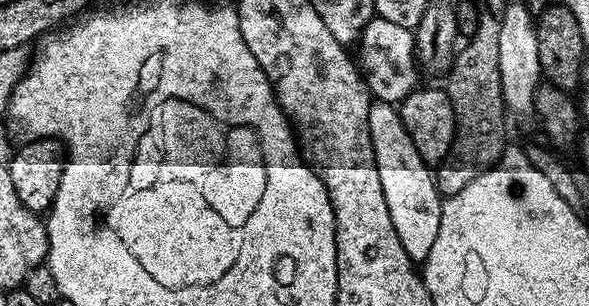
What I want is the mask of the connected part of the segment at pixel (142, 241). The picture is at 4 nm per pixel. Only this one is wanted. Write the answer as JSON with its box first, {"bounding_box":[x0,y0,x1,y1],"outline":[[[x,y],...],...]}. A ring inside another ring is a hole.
{"bounding_box":[114,183,240,288],"outline":[[[178,183],[165,184],[160,187],[152,188],[151,191],[144,191],[144,194],[137,194],[136,196],[131,197],[122,197],[118,205],[118,208],[119,207],[118,219],[116,223],[114,222],[114,230],[116,234],[122,243],[126,245],[126,249],[129,249],[130,253],[132,253],[134,257],[138,258],[139,264],[142,265],[144,270],[146,270],[146,273],[149,273],[150,277],[154,277],[154,281],[158,281],[160,285],[164,285],[167,288],[208,286],[212,283],[217,283],[217,281],[219,281],[237,261],[238,253],[240,252],[239,230],[228,226],[226,221],[222,221],[222,217],[220,217],[218,213],[216,213],[214,209],[210,208],[208,205],[203,192],[199,192],[194,189],[194,185]]]}

